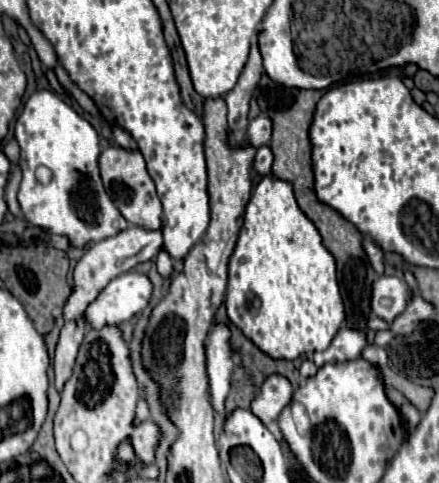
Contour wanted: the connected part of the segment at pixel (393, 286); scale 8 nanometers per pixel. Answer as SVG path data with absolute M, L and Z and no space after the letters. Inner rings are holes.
M384 275L374 281L370 307L378 317L392 323L400 313L404 313L412 297L414 297L414 291L408 287L404 279Z

